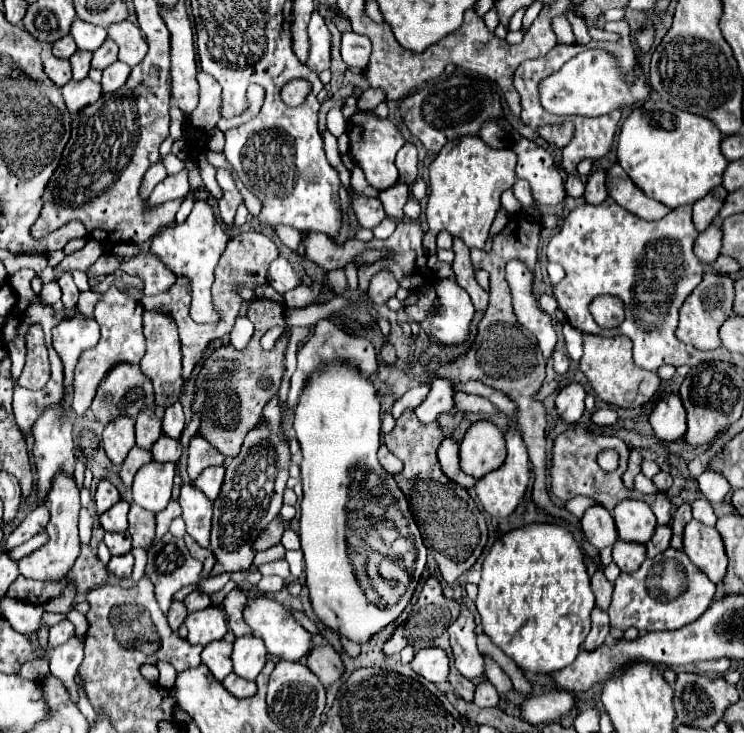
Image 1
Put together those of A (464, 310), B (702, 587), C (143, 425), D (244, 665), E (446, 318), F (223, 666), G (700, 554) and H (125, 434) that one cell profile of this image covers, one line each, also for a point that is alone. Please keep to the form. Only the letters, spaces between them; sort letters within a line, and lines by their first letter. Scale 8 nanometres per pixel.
A E
B
C
D
F
G
H

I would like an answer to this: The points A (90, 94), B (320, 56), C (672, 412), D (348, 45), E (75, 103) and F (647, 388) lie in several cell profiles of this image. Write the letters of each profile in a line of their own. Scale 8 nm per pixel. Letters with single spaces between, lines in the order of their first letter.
A E
B
C
D
F

